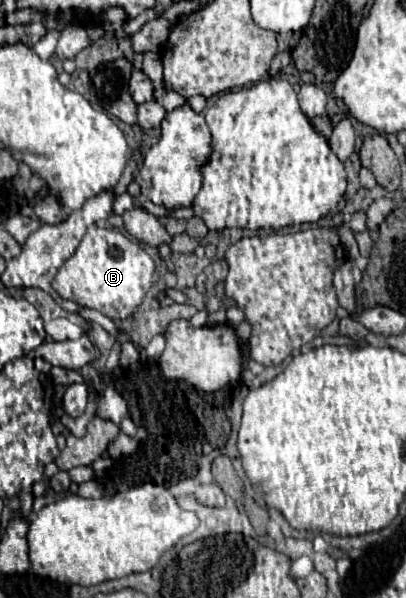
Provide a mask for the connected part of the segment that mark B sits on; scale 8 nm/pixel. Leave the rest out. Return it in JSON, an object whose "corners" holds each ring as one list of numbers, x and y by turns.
{"corners":[[90,226,88,232,84,234,80,246,76,248,74,256,70,256,58,270,52,288,60,294,64,300,72,300,78,306,92,308,108,316,110,320,126,320,132,318,142,304,146,292,150,290,154,282,154,260,146,254,146,250,140,246,140,242,128,240,122,232,112,230,112,228,100,228,100,226]]}

